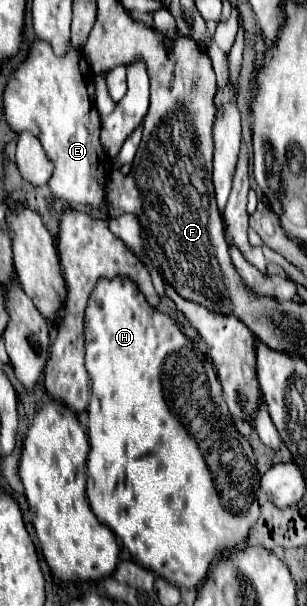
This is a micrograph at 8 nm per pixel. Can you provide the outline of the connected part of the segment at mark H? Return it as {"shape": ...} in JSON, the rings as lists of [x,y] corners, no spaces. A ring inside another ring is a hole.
{"shape":[[[117,276],[117,278],[111,278],[111,280],[103,278],[103,280],[97,282],[97,286],[91,292],[87,310],[85,310],[85,344],[87,344],[85,368],[91,376],[91,402],[89,402],[89,410],[87,410],[87,414],[89,414],[89,426],[87,428],[89,428],[90,450],[87,458],[87,490],[85,490],[85,496],[91,504],[91,510],[99,518],[99,522],[107,524],[121,538],[123,546],[129,550],[129,554],[133,556],[133,560],[137,564],[141,564],[147,570],[155,572],[157,576],[173,582],[173,586],[177,586],[177,588],[197,588],[205,580],[211,562],[219,554],[229,552],[229,550],[237,548],[239,544],[247,542],[249,530],[257,520],[257,512],[251,510],[247,514],[231,514],[227,510],[245,510],[245,506],[249,506],[249,502],[257,502],[257,490],[259,490],[257,456],[255,456],[249,440],[245,436],[241,436],[239,430],[235,428],[229,412],[227,410],[217,410],[217,406],[213,406],[213,402],[209,402],[209,384],[219,384],[213,362],[205,354],[195,352],[193,342],[179,330],[177,322],[171,320],[169,316],[157,312],[153,306],[149,306],[145,296],[137,290],[137,286],[129,278]]]}

